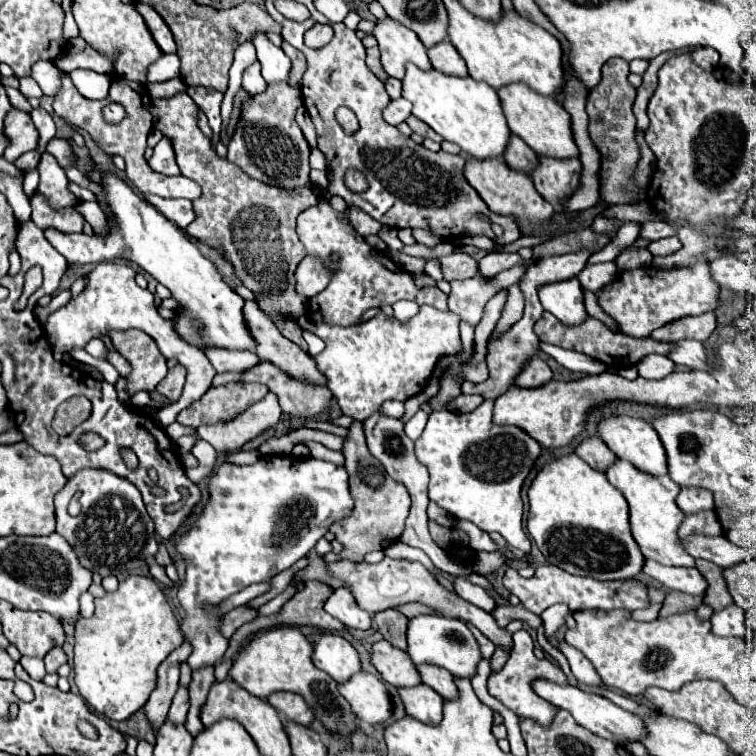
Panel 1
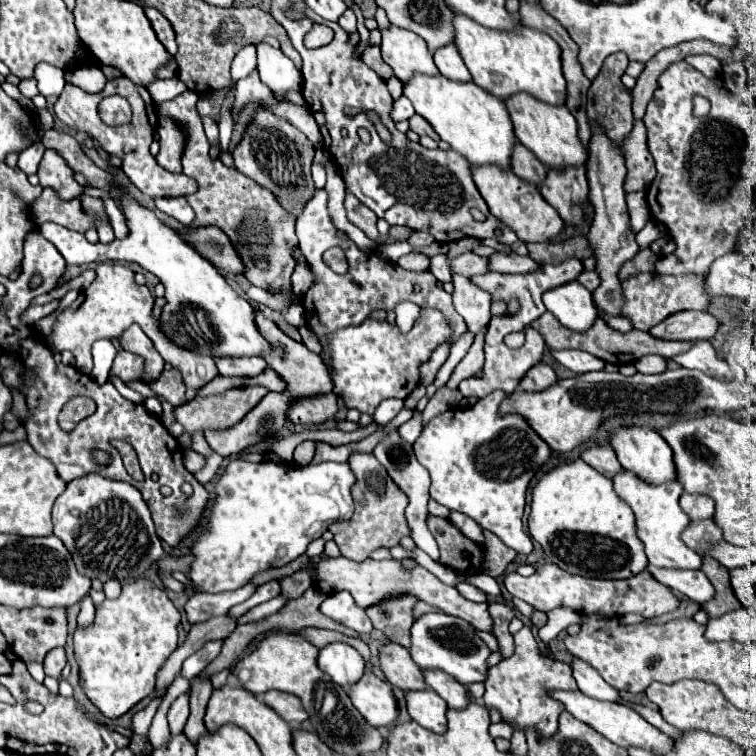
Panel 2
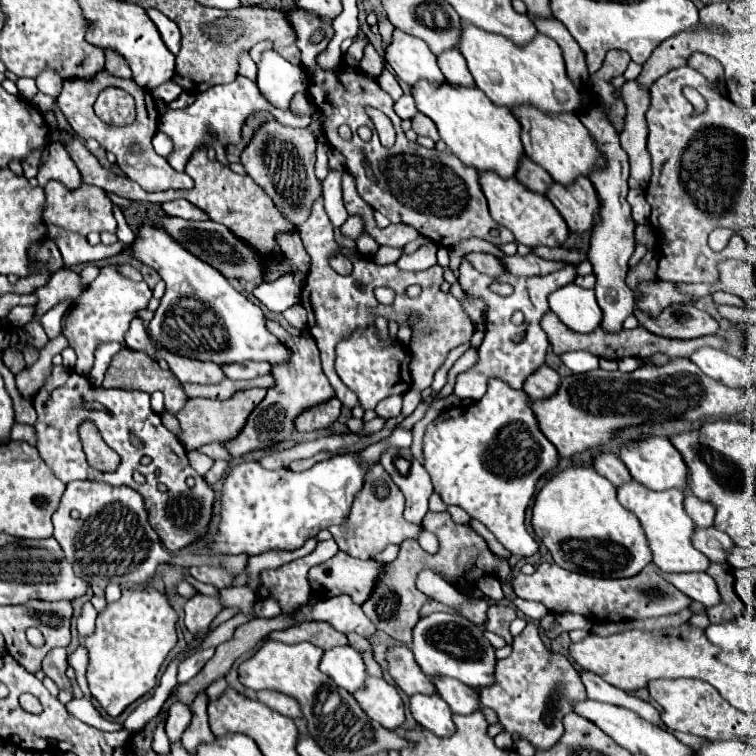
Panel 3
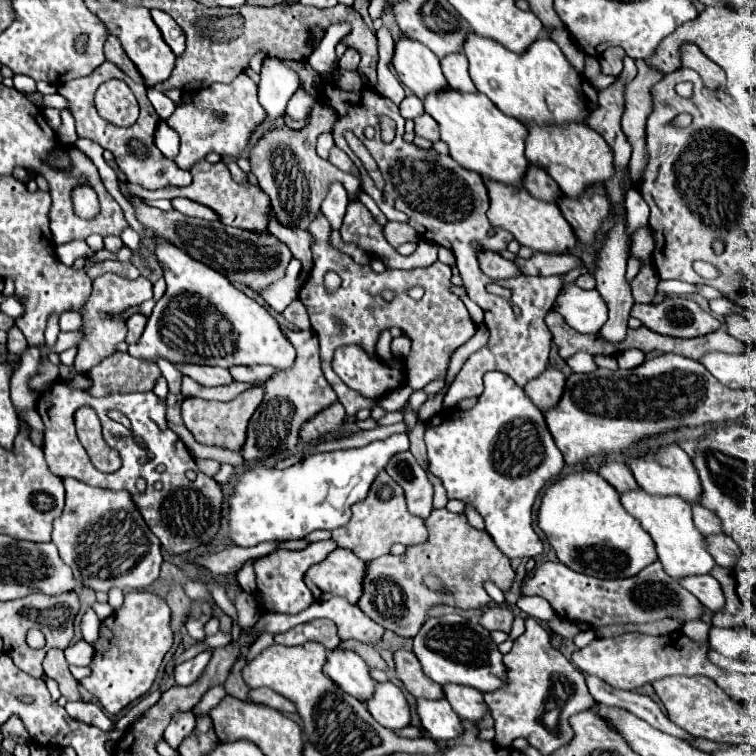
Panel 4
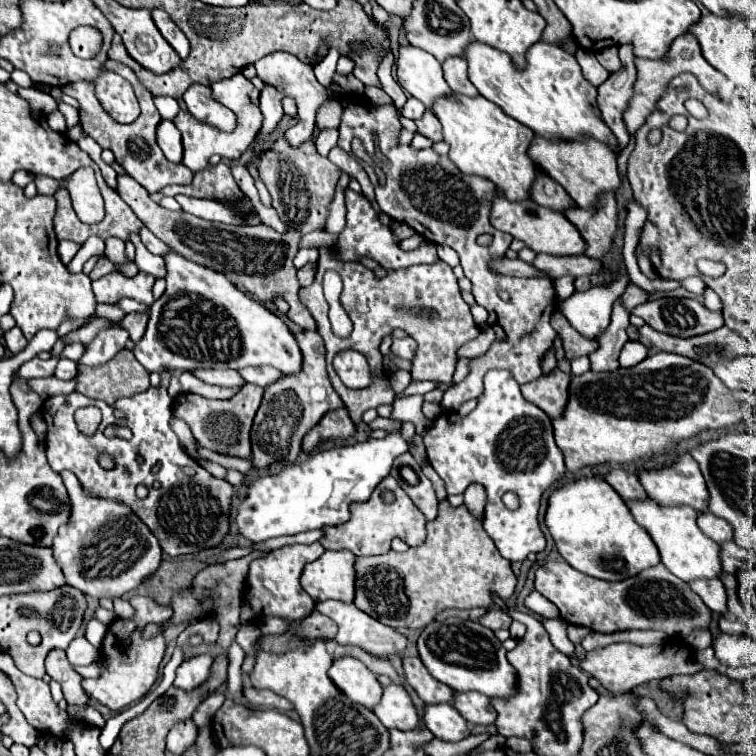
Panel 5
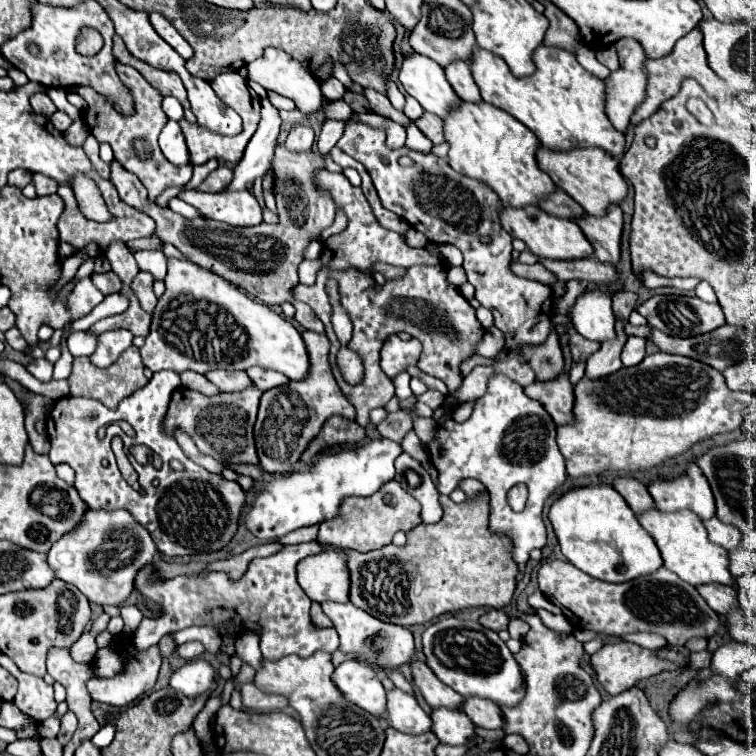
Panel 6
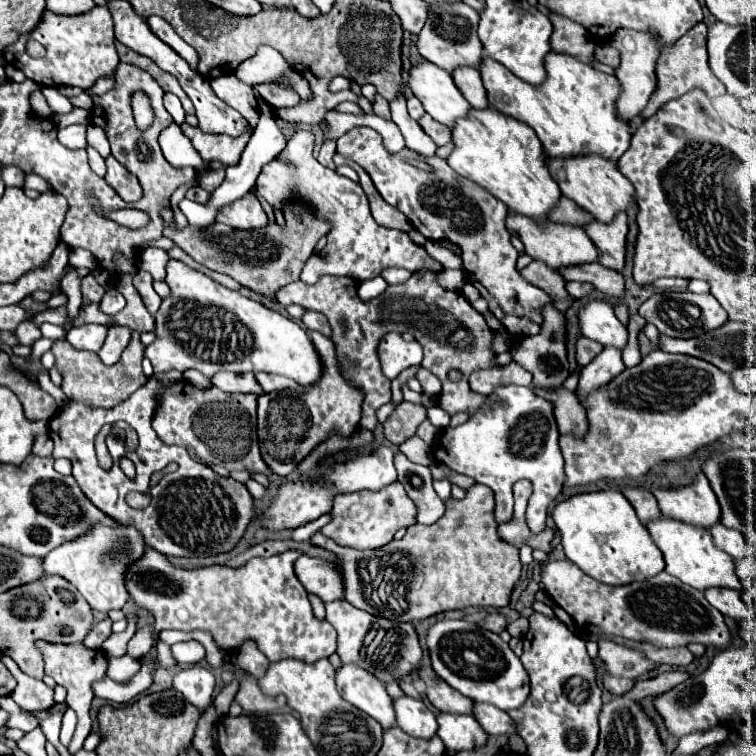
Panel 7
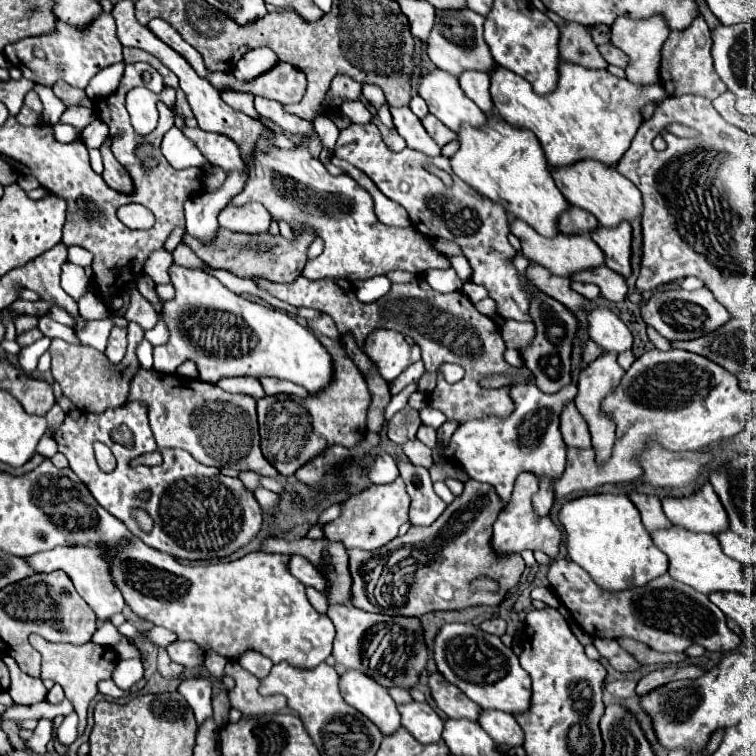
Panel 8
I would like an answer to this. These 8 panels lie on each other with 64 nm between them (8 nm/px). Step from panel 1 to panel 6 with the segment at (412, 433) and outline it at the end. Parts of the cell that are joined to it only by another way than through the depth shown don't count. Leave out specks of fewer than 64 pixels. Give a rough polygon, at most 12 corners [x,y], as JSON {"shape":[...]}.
{"shape":[[382,438],[260,488],[244,522],[274,540],[394,480]]}

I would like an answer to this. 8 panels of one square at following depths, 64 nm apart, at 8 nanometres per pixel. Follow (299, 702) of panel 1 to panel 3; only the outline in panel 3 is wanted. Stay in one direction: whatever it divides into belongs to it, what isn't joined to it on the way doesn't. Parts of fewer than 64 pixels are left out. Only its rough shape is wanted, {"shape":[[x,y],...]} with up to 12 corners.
{"shape":[[258,690],[256,700],[290,718],[302,716],[298,702],[274,690]]}

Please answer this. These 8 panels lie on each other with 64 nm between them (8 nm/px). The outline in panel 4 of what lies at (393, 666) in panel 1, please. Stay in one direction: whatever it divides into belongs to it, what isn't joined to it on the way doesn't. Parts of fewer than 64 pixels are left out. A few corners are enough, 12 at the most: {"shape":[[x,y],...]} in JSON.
{"shape":[[394,652],[396,674],[410,694],[444,698],[444,688],[424,676],[414,652]]}

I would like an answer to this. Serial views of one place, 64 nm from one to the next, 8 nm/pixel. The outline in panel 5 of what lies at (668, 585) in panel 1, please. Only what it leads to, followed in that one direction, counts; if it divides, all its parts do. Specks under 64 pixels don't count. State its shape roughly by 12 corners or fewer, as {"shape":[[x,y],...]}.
{"shape":[[718,578],[694,580],[690,588],[718,614],[726,612],[728,594]]}

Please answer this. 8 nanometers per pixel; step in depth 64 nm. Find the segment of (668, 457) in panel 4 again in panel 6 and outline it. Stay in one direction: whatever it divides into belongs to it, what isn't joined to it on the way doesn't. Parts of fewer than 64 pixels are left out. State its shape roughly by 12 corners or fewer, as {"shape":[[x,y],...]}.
{"shape":[[696,464],[676,480],[648,486],[662,512],[716,516],[706,476]]}

